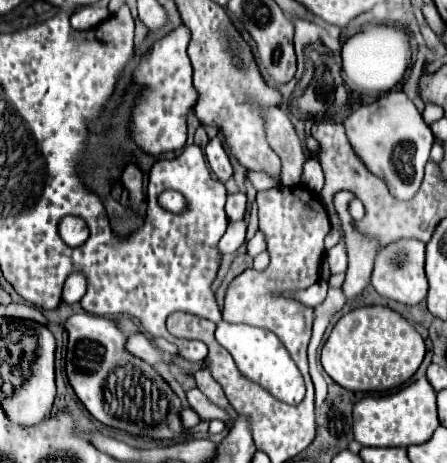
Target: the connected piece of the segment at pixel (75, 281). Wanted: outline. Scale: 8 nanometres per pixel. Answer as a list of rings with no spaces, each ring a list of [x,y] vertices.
[[[74,271],[68,275],[66,283],[64,283],[64,293],[62,293],[62,299],[66,303],[76,303],[84,297],[86,293],[86,275],[82,271]]]

